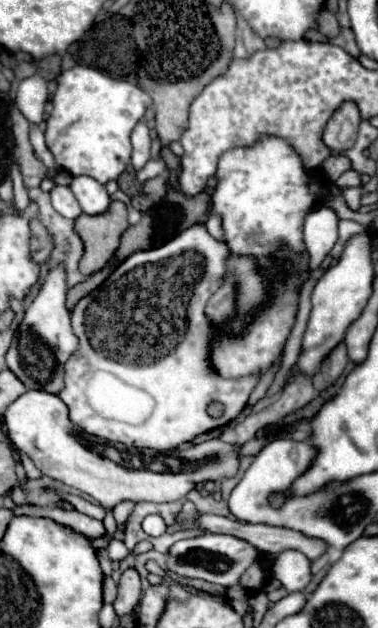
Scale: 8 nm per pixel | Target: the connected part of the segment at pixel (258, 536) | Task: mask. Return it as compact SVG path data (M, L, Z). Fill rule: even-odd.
M201 515L199 523L211 533L227 533L227 535L245 539L255 549L259 549L261 553L269 553L269 555L295 549L307 555L311 561L315 561L327 551L327 543L323 543L323 539L307 539L307 535L295 529L287 529L287 527L239 523L235 519L217 517L217 515Z

